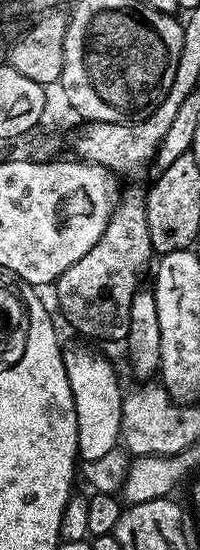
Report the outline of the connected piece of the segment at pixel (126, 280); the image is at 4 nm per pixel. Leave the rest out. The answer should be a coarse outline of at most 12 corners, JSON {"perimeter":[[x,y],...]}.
{"perimeter":[[126,191],[103,238],[56,280],[60,315],[124,341],[155,260],[146,193]]}

